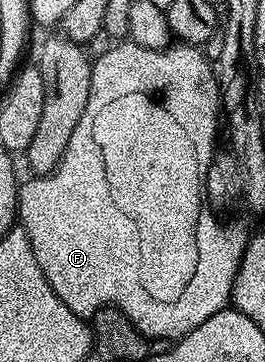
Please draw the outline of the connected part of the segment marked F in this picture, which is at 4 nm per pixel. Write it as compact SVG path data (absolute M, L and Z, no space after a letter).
M130 39L122 43L112 44L109 51L94 58L91 67L91 86L89 87L89 103L85 103L85 111L81 119L77 119L77 128L69 139L69 147L65 147L65 155L61 163L50 175L35 175L18 186L17 189L17 221L27 232L29 243L33 243L33 255L37 255L37 264L45 271L45 279L49 279L49 287L57 291L61 303L69 307L84 319L94 317L100 307L114 305L137 327L137 331L148 339L156 337L172 337L178 339L189 331L201 327L205 319L217 315L228 308L231 292L237 271L233 265L236 261L225 261L225 275L221 275L221 283L215 283L211 289L205 287L207 293L181 293L181 287L193 275L193 217L195 217L195 183L197 179L205 179L199 174L201 163L213 163L215 157L215 132L219 129L219 113L221 117L221 98L219 95L219 78L212 62L202 48L194 45L176 44L166 49L146 49L135 45Z

